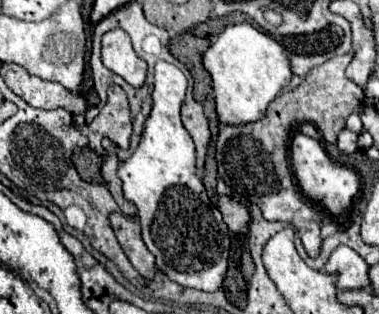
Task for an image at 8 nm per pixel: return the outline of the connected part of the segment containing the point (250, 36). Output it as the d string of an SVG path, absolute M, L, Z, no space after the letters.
M250 23L228 25L220 33L218 41L208 47L202 61L204 69L212 77L216 113L224 125L242 125L262 119L270 101L274 101L274 97L292 77L284 47Z

